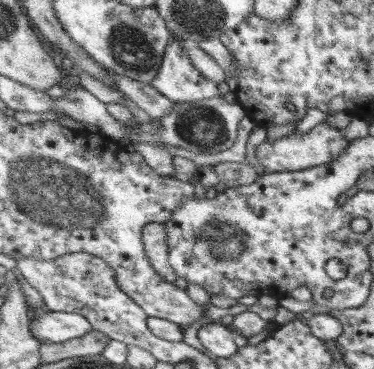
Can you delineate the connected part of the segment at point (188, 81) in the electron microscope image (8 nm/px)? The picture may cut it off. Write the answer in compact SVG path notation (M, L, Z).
M181 39L169 40L161 67L150 84L174 103L222 97L218 84L205 78L191 64L184 45Z

